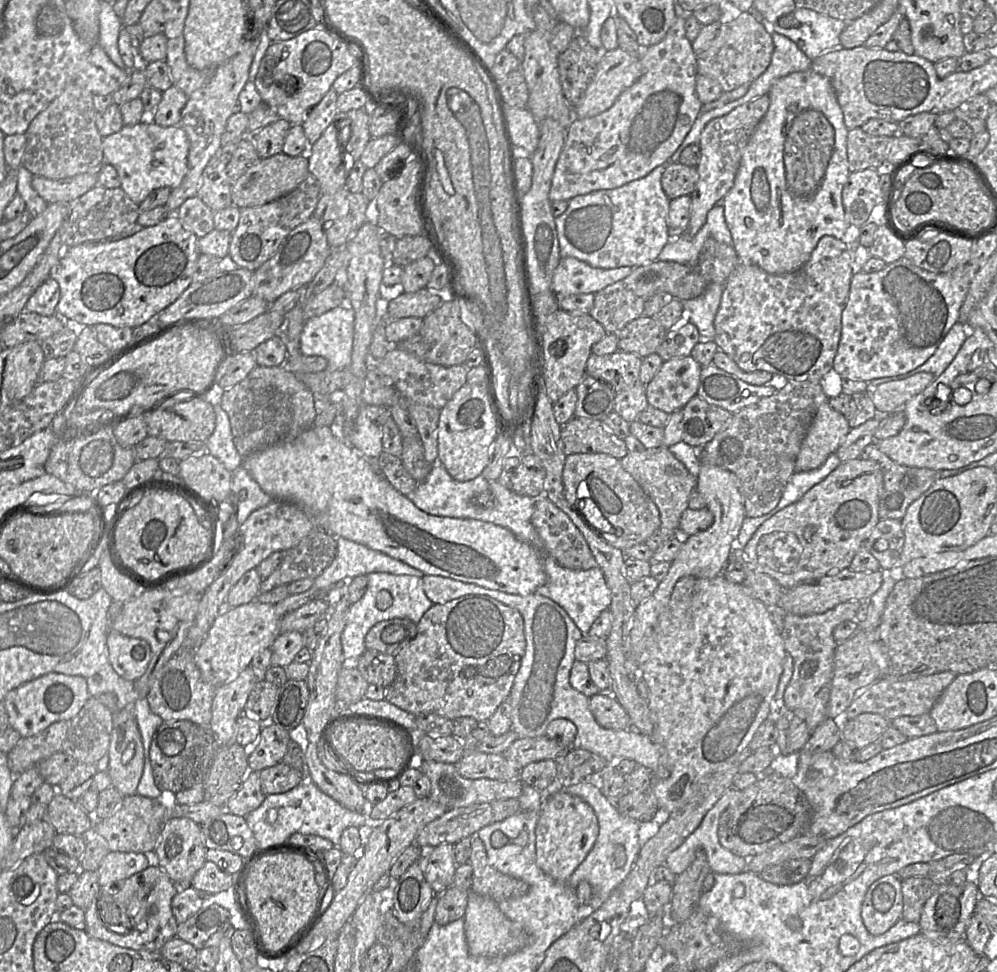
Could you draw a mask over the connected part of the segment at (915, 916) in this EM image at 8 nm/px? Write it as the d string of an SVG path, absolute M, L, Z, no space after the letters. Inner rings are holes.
M910 877L902 880L902 918L919 923L926 901L934 894L939 882L929 877Z

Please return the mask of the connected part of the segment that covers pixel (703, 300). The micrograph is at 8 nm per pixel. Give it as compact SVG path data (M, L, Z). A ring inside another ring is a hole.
M713 282L699 297L681 300L685 309L685 320L697 327L701 340L714 340L714 319L720 306L724 286L724 283Z

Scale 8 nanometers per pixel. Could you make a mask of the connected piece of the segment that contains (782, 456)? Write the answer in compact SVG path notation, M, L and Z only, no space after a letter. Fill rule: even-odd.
M789 381L782 389L734 413L728 424L699 449L700 465L709 464L734 473L743 490L745 516L758 517L778 504L784 488L795 471L801 444L820 406L828 401L820 382Z

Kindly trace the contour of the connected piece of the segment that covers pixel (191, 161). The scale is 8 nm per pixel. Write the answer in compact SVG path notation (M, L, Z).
M260 33L252 41L245 37L241 49L213 70L209 82L190 95L182 110L179 127L185 131L189 139L188 170L182 183L171 189L169 198L164 205L169 214L175 214L185 200L197 196L202 173L212 156L222 146L221 136L225 130L227 120L239 111L238 97L249 81L249 68L259 42Z

